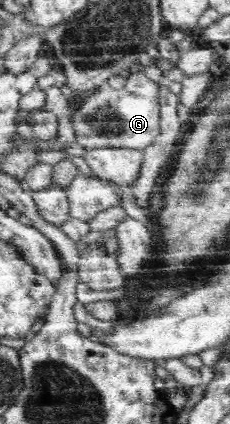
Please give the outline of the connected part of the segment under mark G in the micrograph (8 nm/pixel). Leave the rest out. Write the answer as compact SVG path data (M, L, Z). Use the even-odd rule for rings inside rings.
M136 72L131 74L121 88L112 88L108 85L104 85L96 88L96 91L88 92L79 99L79 103L75 104L71 111L71 121L74 131L76 132L76 143L82 146L86 150L97 150L104 148L126 148L129 150L143 150L146 147L152 146L154 139L160 135L160 105L158 100L158 84L152 79L148 78L142 72ZM110 101L116 101L116 105L110 105L110 107L116 107L120 113L118 113L118 119L104 119L104 105L110 103Z

